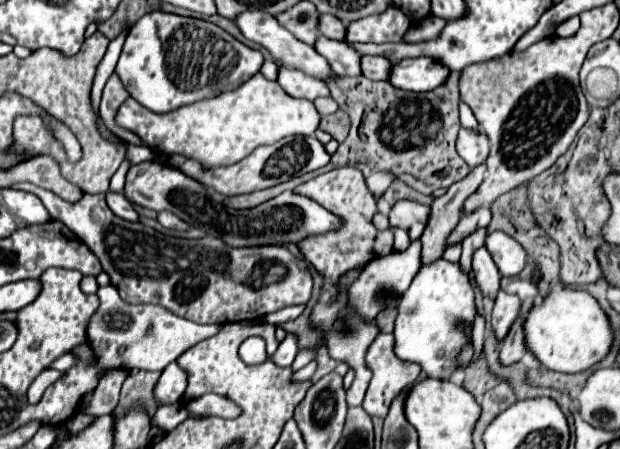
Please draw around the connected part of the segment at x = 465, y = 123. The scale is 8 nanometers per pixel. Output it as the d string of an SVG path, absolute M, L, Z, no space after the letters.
M460 102L459 113L460 113L460 122L463 127L473 131L479 130L479 124L472 110L466 103Z

